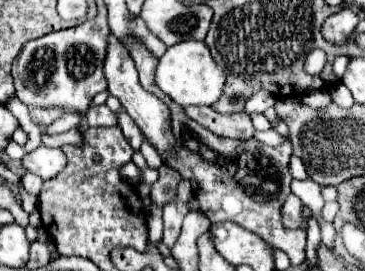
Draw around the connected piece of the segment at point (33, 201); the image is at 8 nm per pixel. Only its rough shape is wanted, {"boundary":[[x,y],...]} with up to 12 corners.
{"boundary":[[18,185],[23,209],[31,214],[37,209],[38,197]]}

